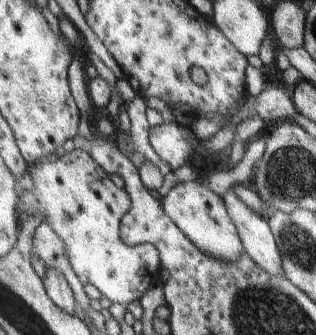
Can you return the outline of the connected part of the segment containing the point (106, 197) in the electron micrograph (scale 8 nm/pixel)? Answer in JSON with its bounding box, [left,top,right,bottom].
[19,149,162,307]

